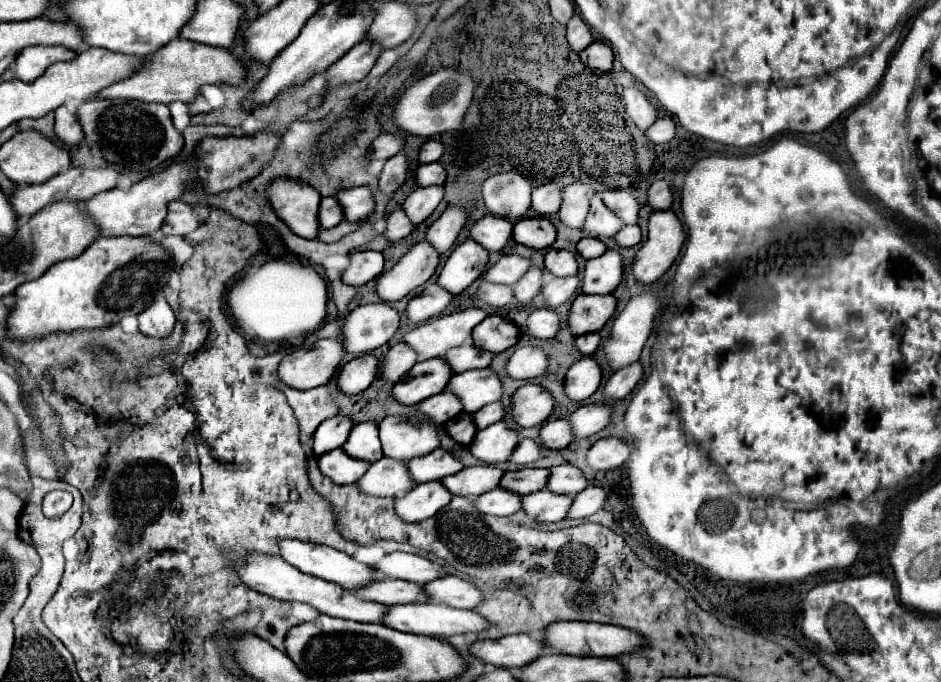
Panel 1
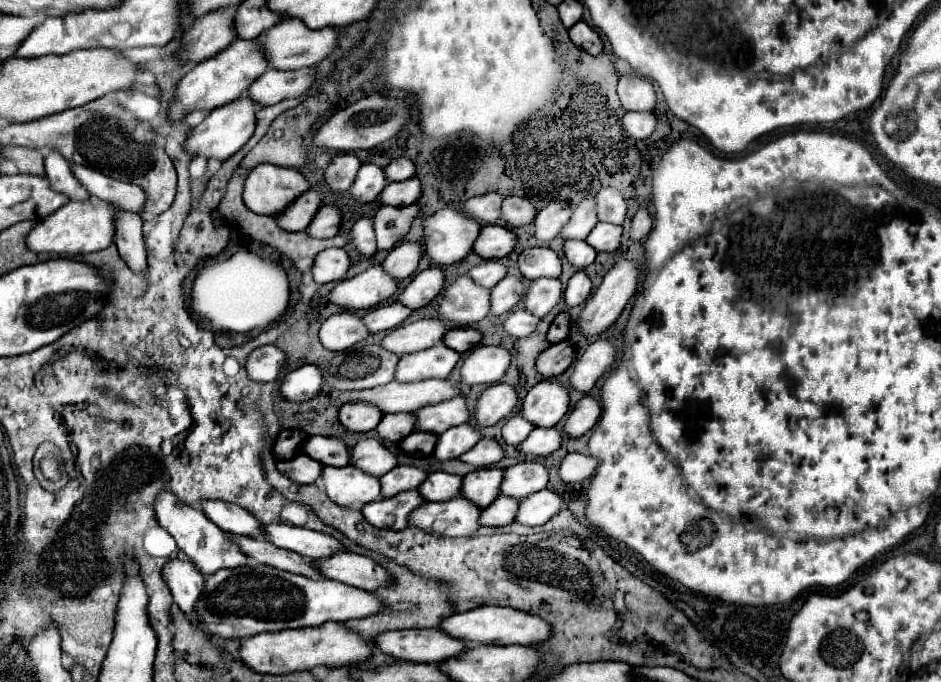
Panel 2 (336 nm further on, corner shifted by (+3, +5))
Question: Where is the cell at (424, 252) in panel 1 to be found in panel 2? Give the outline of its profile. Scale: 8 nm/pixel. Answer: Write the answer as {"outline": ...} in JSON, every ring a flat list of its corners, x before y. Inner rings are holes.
{"outline":[[372,266,354,278,340,280,330,292,330,302,348,310,362,310,388,300,396,290,398,280,386,276,382,266]]}

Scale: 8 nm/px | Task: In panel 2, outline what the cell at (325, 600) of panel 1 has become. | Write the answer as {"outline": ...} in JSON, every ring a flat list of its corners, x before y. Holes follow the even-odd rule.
{"outline":[[162,492,154,504,156,508,156,520,158,524,176,540,178,548,194,562,196,568,200,568,200,572,204,576,210,576,222,568,240,568,248,564,246,554,238,548,238,544,218,526,214,526,206,514,198,508,190,508,188,504,178,502,178,498,170,492]]}

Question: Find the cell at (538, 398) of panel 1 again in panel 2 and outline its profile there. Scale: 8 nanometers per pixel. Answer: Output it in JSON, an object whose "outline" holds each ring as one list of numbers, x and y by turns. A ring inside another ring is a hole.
{"outline":[[494,384,486,388,476,404,476,422,480,426,492,426,502,418,508,418,516,408,518,392,510,384]]}

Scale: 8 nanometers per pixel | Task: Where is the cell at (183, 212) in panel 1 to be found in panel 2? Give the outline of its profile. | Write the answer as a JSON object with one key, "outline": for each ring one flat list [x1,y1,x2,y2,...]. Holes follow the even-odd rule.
{"outline":[[72,164,72,168,74,168,74,176,90,192,90,196,98,200,106,200,116,208,126,208,126,212,134,212,134,214,138,214,138,208,142,208,142,200,146,200,146,192,142,192,142,188,138,188,136,184,126,184,108,178,80,164]]}

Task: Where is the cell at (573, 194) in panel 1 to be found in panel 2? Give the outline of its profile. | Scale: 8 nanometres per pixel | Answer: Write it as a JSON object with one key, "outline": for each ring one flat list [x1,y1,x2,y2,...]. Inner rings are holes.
{"outline":[[556,200,554,204,548,204,546,208,542,208,534,220,536,226,536,238,540,242,548,242,552,238,558,236,558,232,564,228,566,220,570,220,572,216,572,208,566,202]]}

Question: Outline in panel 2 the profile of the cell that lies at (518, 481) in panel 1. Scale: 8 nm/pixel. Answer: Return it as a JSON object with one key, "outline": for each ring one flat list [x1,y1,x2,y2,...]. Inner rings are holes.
{"outline":[[480,468,466,474,462,482,462,494,476,506,486,508,486,504,500,496,498,488,502,484,502,472,504,470,500,468]]}

